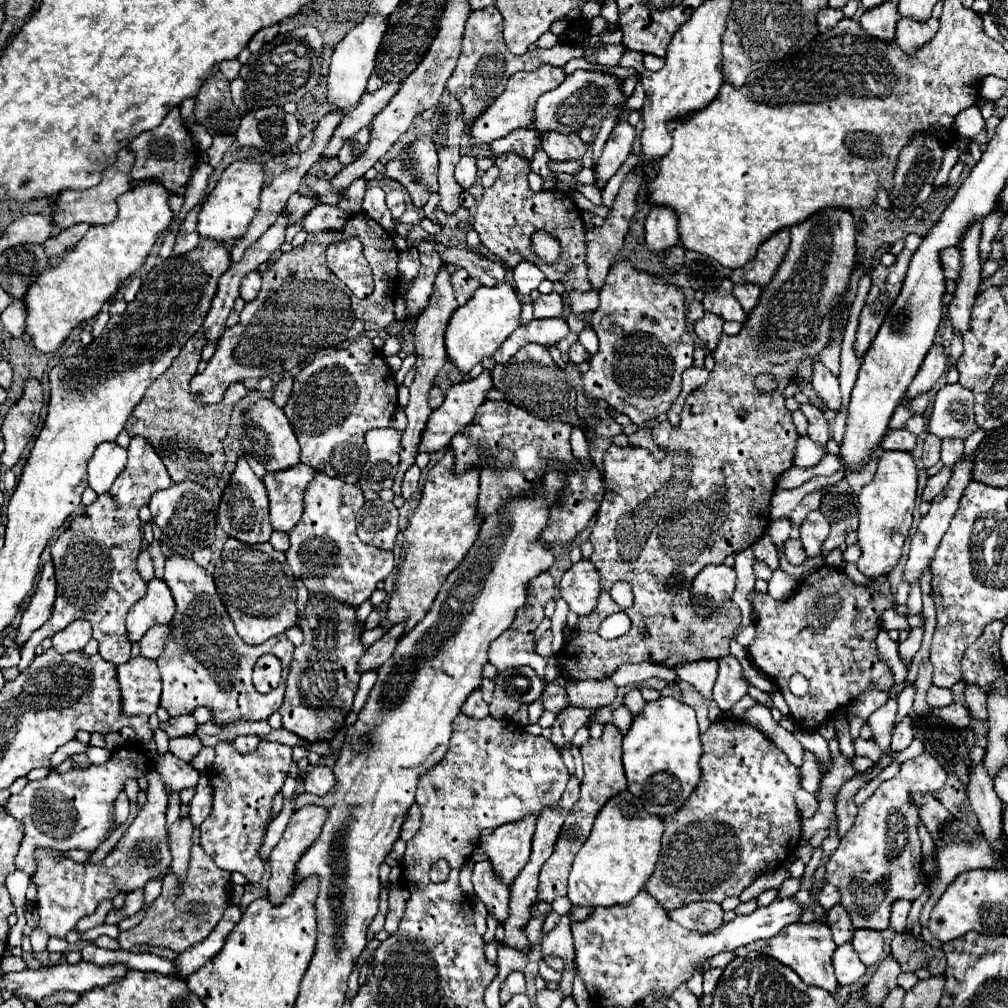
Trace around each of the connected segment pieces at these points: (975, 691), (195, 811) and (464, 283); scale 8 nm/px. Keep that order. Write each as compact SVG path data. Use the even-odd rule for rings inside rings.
M966 684L964 686L964 698L966 698L966 706L970 708L972 716L976 720L988 720L988 712L986 712L986 692L982 688L976 688L976 684Z
M200 776L200 782L196 786L196 794L190 802L190 820L194 826L200 826L212 810L212 786L206 776Z
M458 268L454 274L452 274L452 286L454 286L454 294L456 294L456 300L458 304L466 304L468 298L476 292L476 288L480 288L480 282L470 278L468 272L464 268Z

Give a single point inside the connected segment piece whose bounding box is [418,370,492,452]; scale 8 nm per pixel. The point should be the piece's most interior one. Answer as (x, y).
(458, 410)

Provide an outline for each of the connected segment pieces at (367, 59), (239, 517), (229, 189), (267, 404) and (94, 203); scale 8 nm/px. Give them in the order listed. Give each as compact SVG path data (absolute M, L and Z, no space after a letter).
M380 12L368 14L366 22L358 24L354 30L348 32L348 36L334 48L332 62L330 62L330 104L334 104L342 112L350 112L360 96L366 92L366 82L374 70L376 54L382 44L384 32L388 28L388 18L382 16Z
M246 458L238 460L236 470L232 474L232 480L222 494L218 522L228 536L232 536L244 544L260 544L260 542L270 540L270 534L274 528L270 524L270 514L268 514L268 494L266 494L262 480L248 466Z
M246 158L240 162L232 162L216 182L214 190L206 196L200 216L198 216L198 232L202 238L234 244L244 236L252 216L256 214L260 202L260 190L264 186L264 166L260 158Z
M258 400L250 410L244 414L244 432L242 432L242 446L248 454L252 454L266 472L282 472L300 462L300 444L292 426L288 424L286 414L272 404L272 400Z
M124 148L124 150L118 152L116 164L104 170L104 178L102 178L102 182L100 182L96 188L88 188L88 190L66 190L66 192L62 192L62 194L58 196L58 202L56 202L58 206L56 206L56 210L54 210L54 214L52 214L54 224L56 224L60 230L64 230L64 228L70 228L70 226L80 224L80 222L86 222L86 224L92 224L92 226L114 222L114 218L116 218L116 214L118 214L116 198L134 188L134 180L132 180L132 176L130 176L132 164L134 164L132 150L130 150L130 148Z

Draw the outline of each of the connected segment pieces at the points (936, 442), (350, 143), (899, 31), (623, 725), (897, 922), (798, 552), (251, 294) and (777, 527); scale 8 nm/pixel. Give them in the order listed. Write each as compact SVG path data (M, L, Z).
M932 434L926 436L926 440L924 440L924 454L922 454L922 460L924 460L926 468L934 466L940 460L940 444L942 444L940 438L936 438Z
M368 128L360 130L356 136L352 136L350 140L346 140L344 146L342 146L342 150L340 150L340 154L338 154L340 164L348 166L352 160L360 158L364 154L364 148L366 148L368 140L370 140L370 130Z
M904 16L898 20L896 26L896 42L904 52L912 54L918 48L922 48L930 38L934 38L936 30L938 30L938 20L934 18L918 22L918 20L908 20L908 16Z
M620 706L618 710L614 710L614 722L612 724L616 724L616 728L620 730L622 736L628 732L632 720L634 720L634 716L630 714L630 710L626 706Z
M898 900L898 902L894 904L894 908L892 908L890 926L892 926L898 934L906 932L906 928L908 928L908 922L906 922L906 920L908 920L910 906L912 906L912 902L910 902L910 900Z
M788 540L788 542L784 544L784 554L786 554L786 558L790 560L790 564L796 564L796 566L806 560L806 552L804 552L800 540Z
M250 272L248 276L244 276L244 280L240 284L240 298L244 302L250 302L250 300L256 298L258 290L260 290L260 274L258 272Z
M784 516L784 518L778 518L778 520L772 520L766 534L772 538L772 542L776 544L776 548L780 548L788 538L790 538L790 518Z

